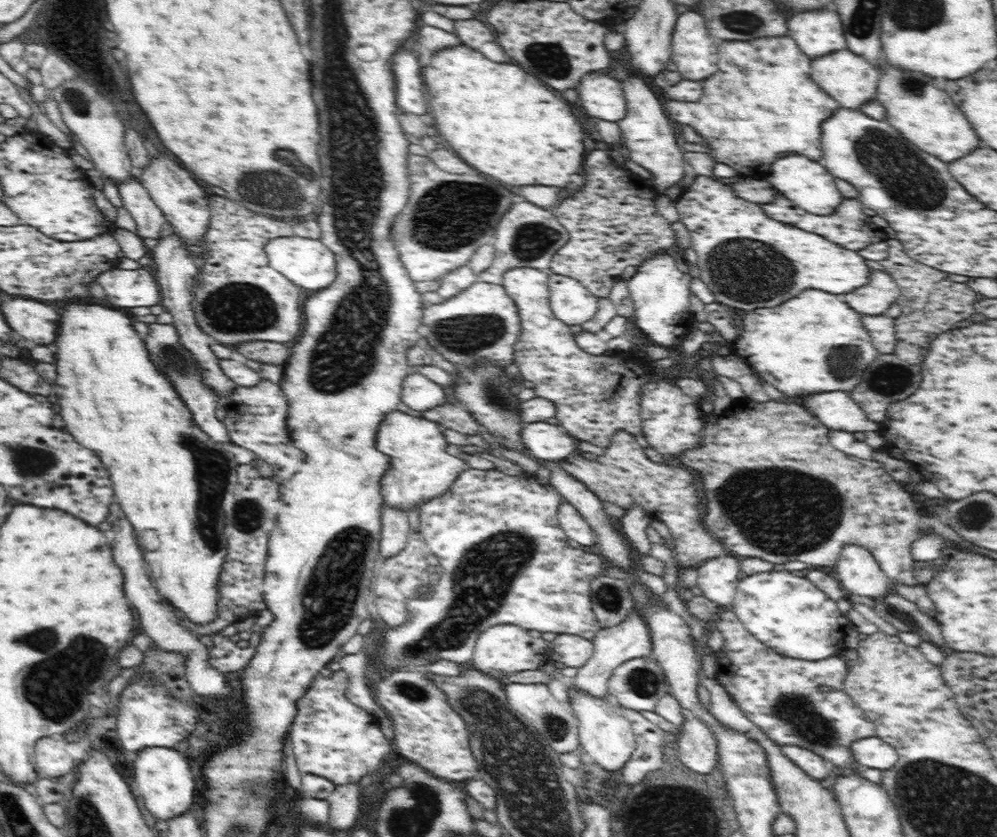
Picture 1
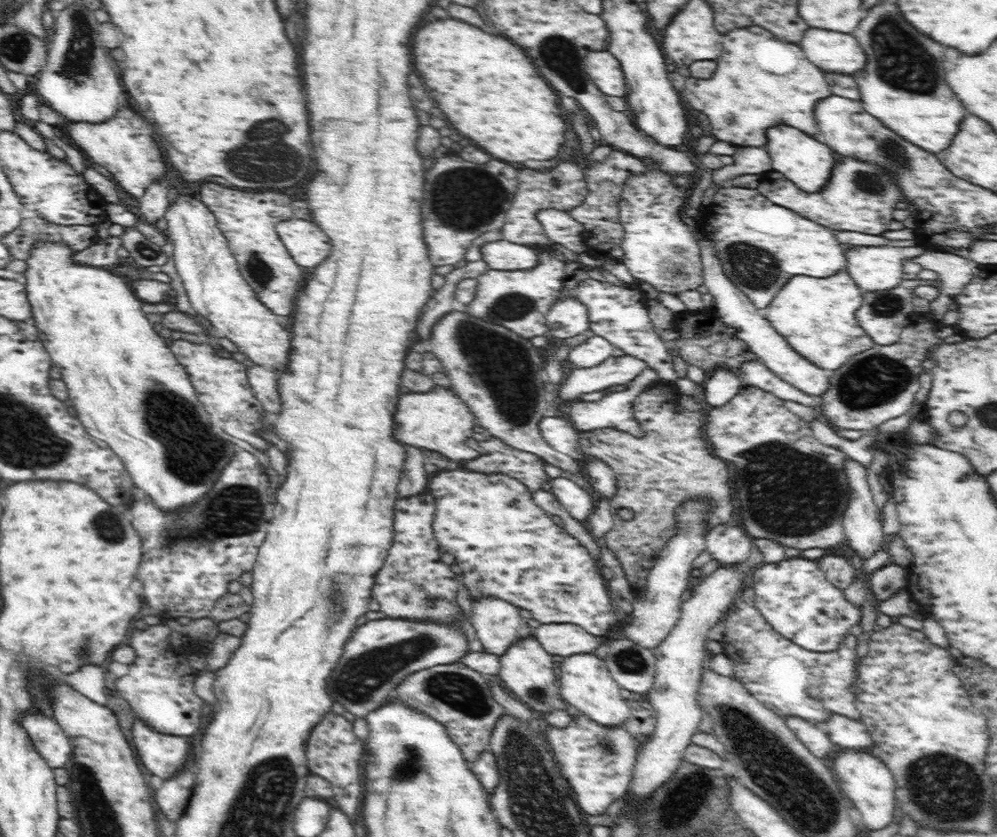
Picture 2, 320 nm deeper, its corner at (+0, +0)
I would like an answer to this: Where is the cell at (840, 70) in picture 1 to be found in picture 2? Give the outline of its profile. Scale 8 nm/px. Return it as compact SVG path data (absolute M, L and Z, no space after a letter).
M808 26L800 46L806 58L824 73L852 75L867 65L867 56L853 33Z

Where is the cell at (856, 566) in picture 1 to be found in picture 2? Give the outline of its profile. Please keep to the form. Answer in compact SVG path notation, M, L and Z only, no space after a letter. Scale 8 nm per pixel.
M848 457L845 462L845 473L849 482L850 492L848 506L845 508L842 517L844 536L848 539L849 546L857 552L864 560L870 558L876 551L880 551L880 546L884 540L882 531L882 520L874 498L868 485L868 469L856 460Z

